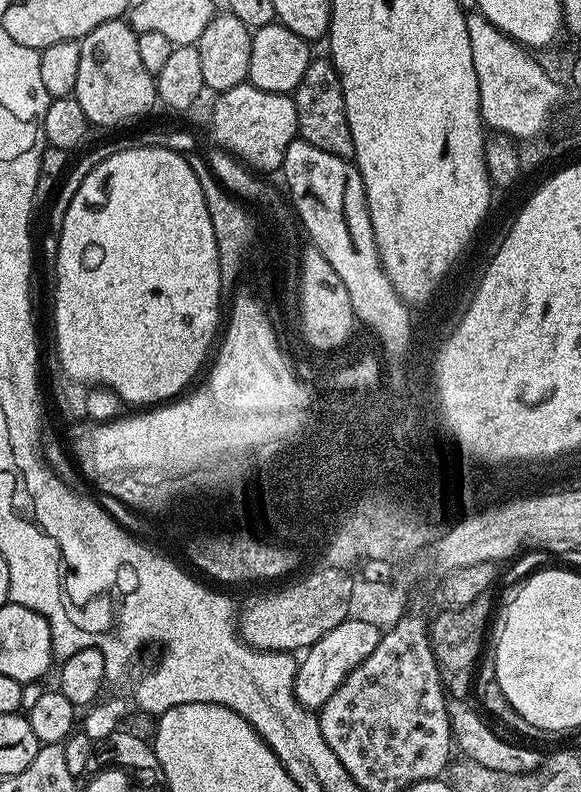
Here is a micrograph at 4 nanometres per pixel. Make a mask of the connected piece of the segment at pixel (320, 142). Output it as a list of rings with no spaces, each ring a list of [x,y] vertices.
[[[313,59],[312,65],[302,76],[302,82],[296,87],[294,99],[298,110],[299,139],[310,142],[310,146],[318,146],[318,150],[326,150],[326,154],[352,160],[354,138],[350,134],[350,122],[346,118],[346,102],[340,85],[340,73],[333,66],[331,59]]]

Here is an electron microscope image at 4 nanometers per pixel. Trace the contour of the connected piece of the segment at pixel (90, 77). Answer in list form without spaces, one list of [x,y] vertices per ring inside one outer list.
[[[127,19],[94,26],[94,30],[79,41],[79,45],[78,82],[74,99],[78,106],[82,106],[82,114],[86,114],[89,125],[112,128],[115,124],[136,120],[146,115],[152,107],[157,107],[156,77],[146,70],[138,51],[138,33]]]

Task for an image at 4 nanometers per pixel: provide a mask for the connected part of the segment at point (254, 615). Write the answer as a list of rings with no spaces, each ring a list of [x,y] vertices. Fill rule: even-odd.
[[[322,566],[320,570],[308,575],[304,581],[296,583],[293,588],[286,588],[278,594],[268,594],[256,599],[238,616],[238,631],[245,644],[256,651],[265,652],[302,652],[321,640],[323,634],[334,630],[344,620],[348,619],[350,597],[352,595],[355,577],[350,576],[347,569]]]

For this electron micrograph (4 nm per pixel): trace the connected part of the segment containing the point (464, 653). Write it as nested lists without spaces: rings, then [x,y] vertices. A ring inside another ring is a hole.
[[[484,593],[474,602],[467,603],[465,607],[443,609],[444,612],[431,623],[432,652],[435,655],[436,665],[439,666],[445,693],[451,699],[467,699],[472,688],[474,668],[484,644],[486,626],[492,610],[490,597],[489,593]]]

